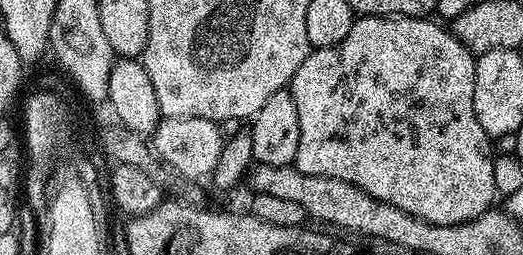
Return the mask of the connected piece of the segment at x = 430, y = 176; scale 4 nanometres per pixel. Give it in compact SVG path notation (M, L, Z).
M358 16L352 30L336 46L313 49L300 62L300 70L288 85L292 102L296 102L296 114L300 117L300 150L296 150L293 167L304 174L340 178L340 182L352 182L360 190L372 194L372 198L388 202L416 218L436 226L452 226L460 222L475 220L480 214L491 211L493 200L496 200L492 182L492 166L495 153L492 151L492 138L480 126L474 109L474 65L475 53L465 48L453 31L441 28L441 23L433 24L433 19L416 16Z

